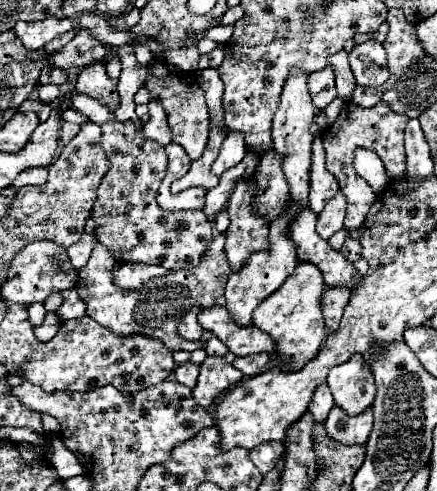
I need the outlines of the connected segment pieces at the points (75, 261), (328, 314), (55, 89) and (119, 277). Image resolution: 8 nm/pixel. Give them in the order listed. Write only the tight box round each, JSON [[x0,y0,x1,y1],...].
[[67,234,97,270],[321,286,351,332],[37,84,59,104],[113,264,167,290]]

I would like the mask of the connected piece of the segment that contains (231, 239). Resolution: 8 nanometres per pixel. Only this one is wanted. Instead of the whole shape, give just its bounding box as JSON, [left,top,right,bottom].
[225,180,267,272]

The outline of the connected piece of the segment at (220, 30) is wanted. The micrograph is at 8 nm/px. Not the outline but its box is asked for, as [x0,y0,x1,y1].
[189,26,233,44]

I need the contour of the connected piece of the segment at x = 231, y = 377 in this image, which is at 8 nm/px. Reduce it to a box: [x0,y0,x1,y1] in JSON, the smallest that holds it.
[193,352,243,408]

